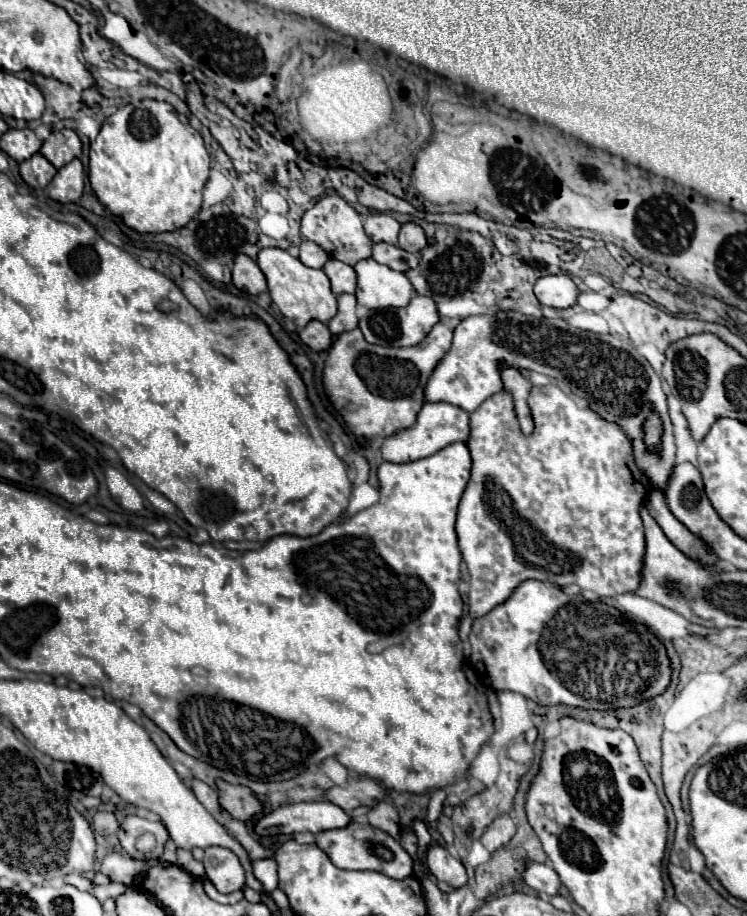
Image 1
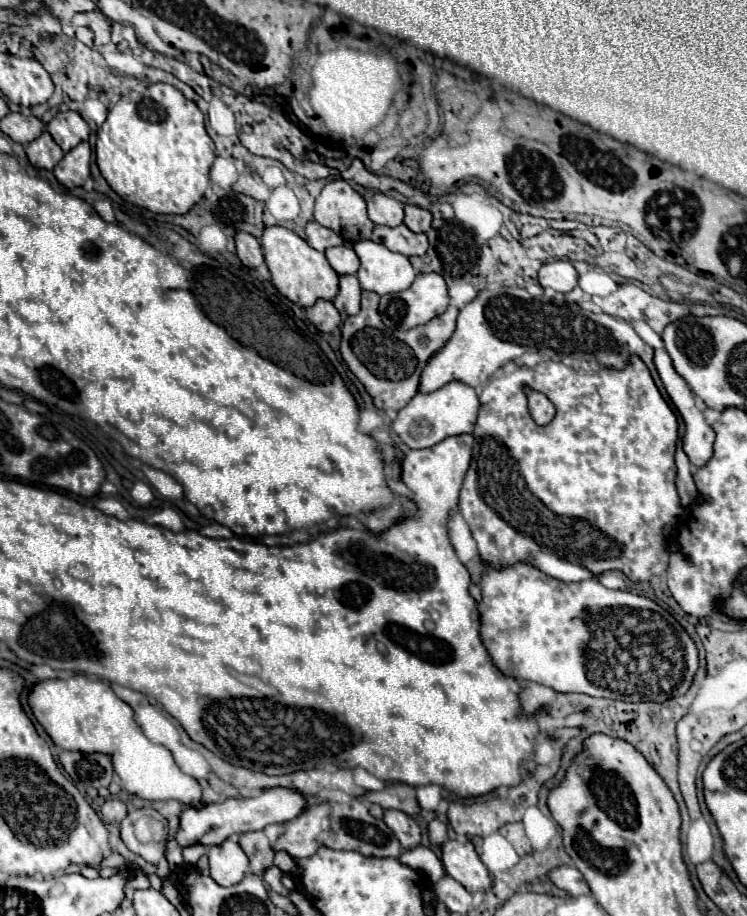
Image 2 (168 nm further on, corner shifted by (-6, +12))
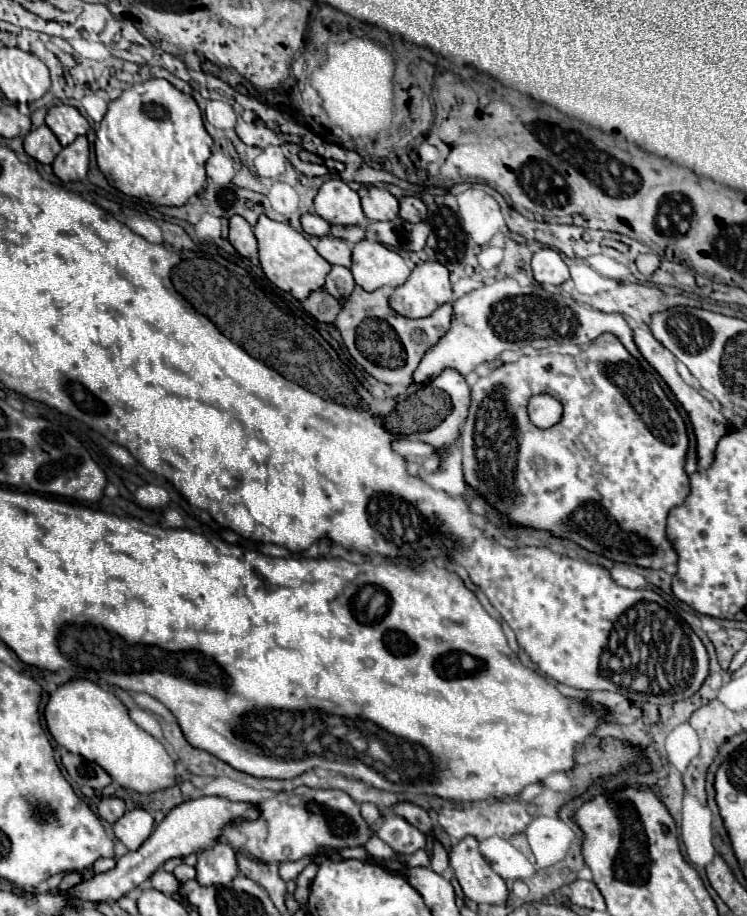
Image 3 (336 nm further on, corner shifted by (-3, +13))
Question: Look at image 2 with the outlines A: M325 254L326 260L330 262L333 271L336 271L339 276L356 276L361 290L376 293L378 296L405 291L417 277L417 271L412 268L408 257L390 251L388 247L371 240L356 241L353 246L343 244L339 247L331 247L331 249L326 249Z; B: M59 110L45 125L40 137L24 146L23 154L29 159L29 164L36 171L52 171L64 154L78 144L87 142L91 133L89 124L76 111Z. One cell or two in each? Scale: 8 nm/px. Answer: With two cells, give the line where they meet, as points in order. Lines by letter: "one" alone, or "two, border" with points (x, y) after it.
A: two, border (353, 246), (353, 251), (360, 263), (355, 275)
B: two, border (46, 129), (54, 141), (64, 153)

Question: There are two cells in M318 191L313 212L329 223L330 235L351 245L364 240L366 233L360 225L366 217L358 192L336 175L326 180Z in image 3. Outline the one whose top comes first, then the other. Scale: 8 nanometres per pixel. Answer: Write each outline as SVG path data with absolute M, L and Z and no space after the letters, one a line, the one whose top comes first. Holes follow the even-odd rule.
M334 175L326 180L315 196L313 212L329 225L361 225L365 220L360 196Z
M330 225L330 235L334 238L342 238L354 245L360 240L364 240L366 233L360 225Z

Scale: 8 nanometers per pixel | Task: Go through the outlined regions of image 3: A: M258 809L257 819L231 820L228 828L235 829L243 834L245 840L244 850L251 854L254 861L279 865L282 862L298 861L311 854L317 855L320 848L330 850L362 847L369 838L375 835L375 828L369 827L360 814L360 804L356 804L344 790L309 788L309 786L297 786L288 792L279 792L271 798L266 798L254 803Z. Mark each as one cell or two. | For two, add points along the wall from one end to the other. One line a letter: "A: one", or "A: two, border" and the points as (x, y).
A: one

